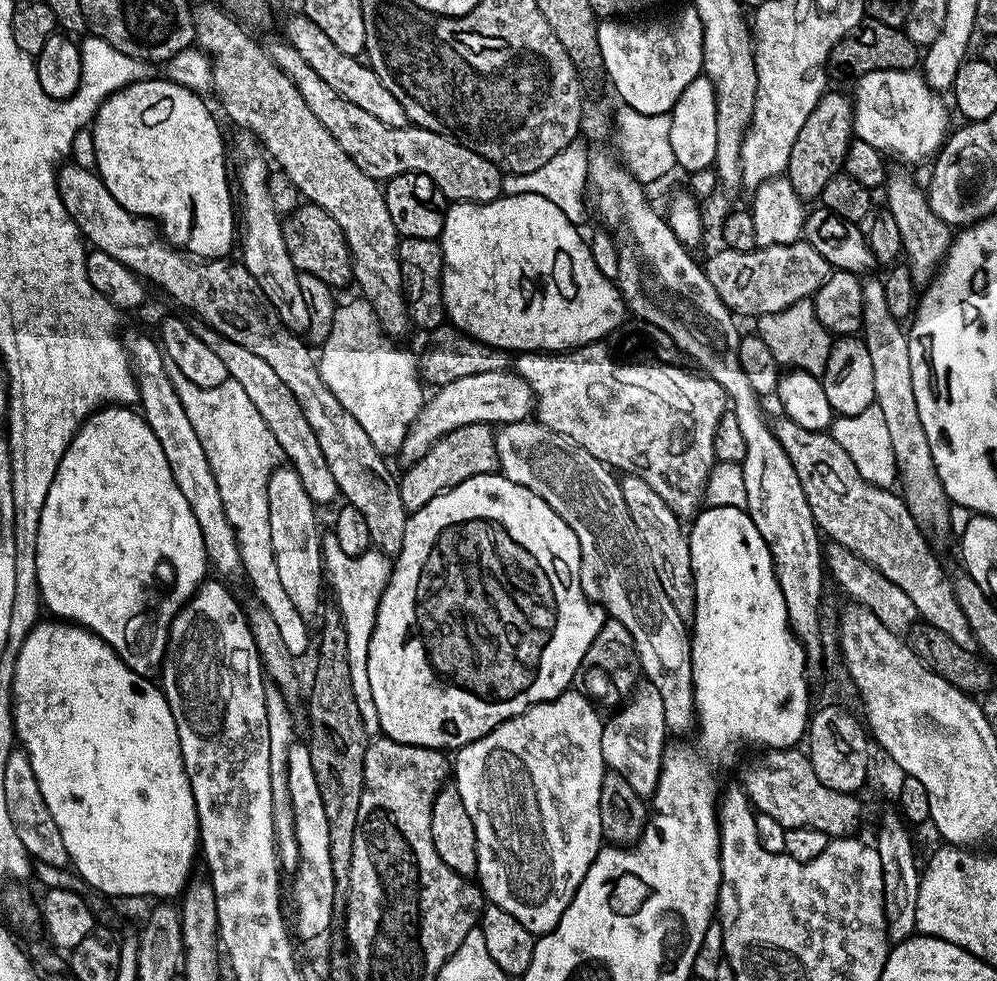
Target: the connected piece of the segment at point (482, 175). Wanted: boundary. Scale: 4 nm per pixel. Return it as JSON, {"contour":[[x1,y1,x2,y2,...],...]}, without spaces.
{"contour":[[268,36,263,38,262,45,264,53,285,72,290,78,290,82,294,82,294,86,298,86,298,94,302,94,306,106,310,106,314,118,318,118,318,122,322,122,322,126,326,126,326,130,330,130,330,138,334,138,334,142,338,142,338,146,342,146,342,150,346,150,346,154,350,158,354,158,354,162,358,166,358,170,362,170,362,174,370,174,370,178,374,178,377,182,387,182,398,174,407,172,426,174,426,178,430,178,434,182,434,186,438,186,438,190,442,190,442,194,448,201,461,204,485,204,496,200,504,192,504,176,500,167,494,162,482,158,482,154,462,146,454,137,444,136,434,130,415,126,407,128,386,126,386,122,378,122,378,118,374,118,374,114,362,110,362,106,354,106,354,102,342,98,342,94,338,94,338,90,333,90,323,78,318,78,317,72,306,63,306,58,302,58,302,54,298,54,298,50,294,50,294,46,290,46,287,40,278,36,277,38]]}

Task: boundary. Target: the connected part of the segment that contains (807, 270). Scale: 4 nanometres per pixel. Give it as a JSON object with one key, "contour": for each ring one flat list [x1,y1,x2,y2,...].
{"contour":[[801,238,793,244,775,244,743,252,721,247,703,265,705,274,710,278,710,286,718,290,718,298,737,317,753,316,759,318,766,314,781,312,797,304,800,300,815,297,816,291,831,276,832,265,810,246,807,240]]}

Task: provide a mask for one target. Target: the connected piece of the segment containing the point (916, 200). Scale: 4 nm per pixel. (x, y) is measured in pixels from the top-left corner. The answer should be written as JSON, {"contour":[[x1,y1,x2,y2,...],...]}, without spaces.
{"contour":[[908,170,907,172,892,172,889,171,886,176,886,193,888,192,888,204,886,210,894,218,894,222,898,222,898,230,904,239,903,255,908,256,907,263,910,265,912,274,912,283,917,286,924,286,935,277,938,269,943,265,944,257,948,254,948,247,953,242,954,232,953,229,946,222,942,222,934,214,934,210,928,204,928,198,925,189,922,189,913,180,913,173]]}

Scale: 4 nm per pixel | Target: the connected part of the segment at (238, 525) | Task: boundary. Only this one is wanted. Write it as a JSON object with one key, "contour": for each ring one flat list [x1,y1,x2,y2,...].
{"contour":[[173,371,171,377,182,402,182,410,186,410,186,418,190,418,190,426,194,426,198,442,202,442,202,450,206,450,206,462,210,462,214,482,218,482,218,494,222,494,222,506,226,510,226,518,230,518,230,526,242,554,244,576,252,583,260,599,257,601,270,610,270,618,274,618,278,626,278,634,282,636,286,650,293,658,300,658,310,648,309,621,298,614,298,610,294,610,294,602,286,598,286,590,282,590,282,582,278,582,278,570,270,546,266,490,274,467,274,434,270,434,270,426,262,422,262,414,258,414,246,390,242,390,242,386,231,378,213,388,203,388,194,386,194,382,190,382,181,372]]}

